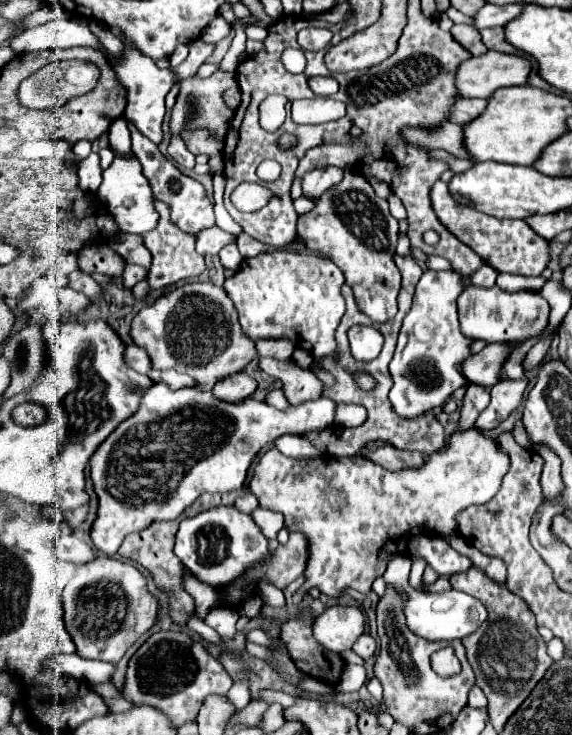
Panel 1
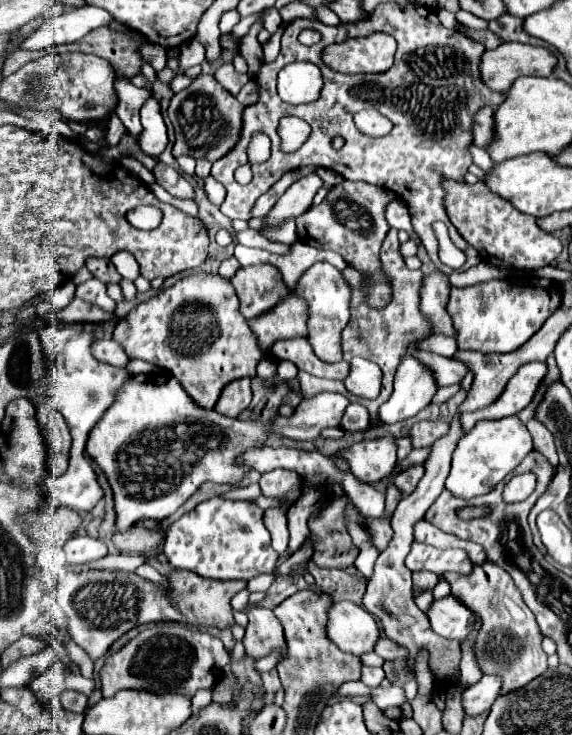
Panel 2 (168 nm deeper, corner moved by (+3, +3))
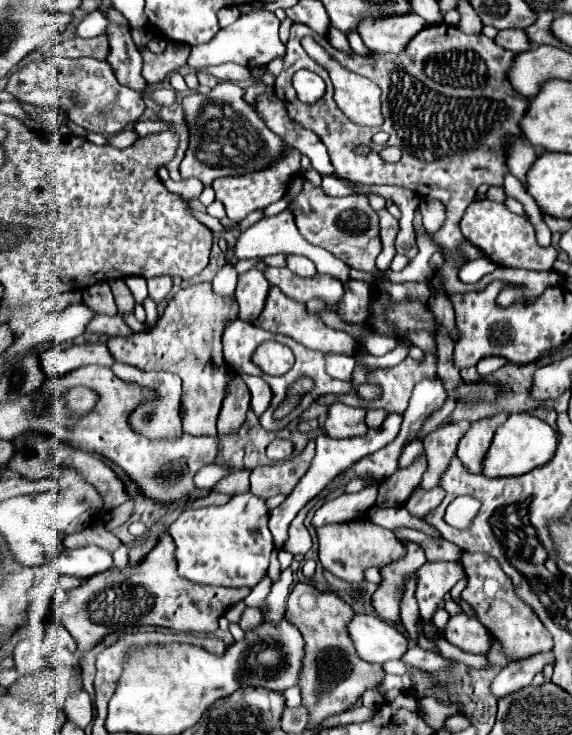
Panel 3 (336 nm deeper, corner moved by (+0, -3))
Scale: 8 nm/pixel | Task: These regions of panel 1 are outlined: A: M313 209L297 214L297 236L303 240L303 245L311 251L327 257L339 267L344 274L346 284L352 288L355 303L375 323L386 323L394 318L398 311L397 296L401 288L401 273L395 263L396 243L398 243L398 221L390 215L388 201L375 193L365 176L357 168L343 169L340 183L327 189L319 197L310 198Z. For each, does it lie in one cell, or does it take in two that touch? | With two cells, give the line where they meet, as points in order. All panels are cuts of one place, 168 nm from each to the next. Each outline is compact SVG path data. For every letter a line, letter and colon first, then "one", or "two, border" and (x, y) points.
A: one

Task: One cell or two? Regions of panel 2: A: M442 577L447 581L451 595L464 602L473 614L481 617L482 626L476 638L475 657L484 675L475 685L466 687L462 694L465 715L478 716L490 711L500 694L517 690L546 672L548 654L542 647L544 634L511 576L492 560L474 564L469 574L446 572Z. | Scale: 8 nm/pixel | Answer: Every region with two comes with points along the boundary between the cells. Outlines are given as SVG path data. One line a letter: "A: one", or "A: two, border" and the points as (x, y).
A: two, border (484, 675), (486, 673), (495, 673), (502, 679), (500, 693)

